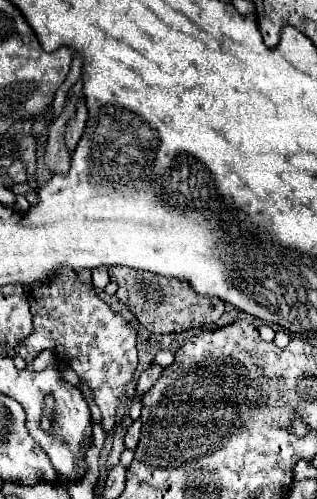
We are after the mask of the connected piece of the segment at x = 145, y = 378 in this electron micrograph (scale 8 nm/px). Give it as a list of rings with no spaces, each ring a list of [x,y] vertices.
[[[152,365],[148,371],[144,371],[140,375],[140,383],[136,385],[136,395],[144,397],[144,393],[150,389],[150,385],[154,385],[154,381],[158,379],[160,373],[162,373],[162,367],[158,367],[158,365]]]

